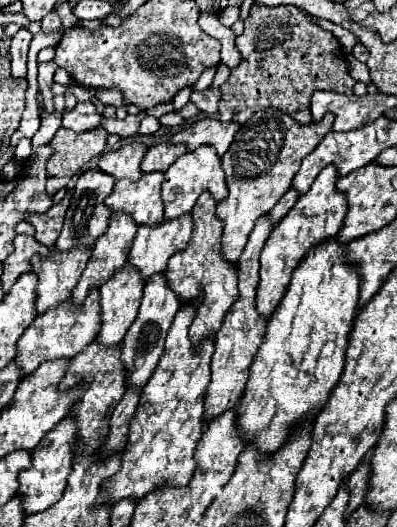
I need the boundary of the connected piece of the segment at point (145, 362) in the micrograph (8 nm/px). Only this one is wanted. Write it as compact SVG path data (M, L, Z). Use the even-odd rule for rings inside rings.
M154 273L144 287L144 297L140 303L140 311L136 321L130 325L126 337L124 337L124 345L122 345L122 361L126 365L128 371L128 387L144 387L154 371L154 367L158 365L158 359L162 355L164 349L164 337L172 325L172 319L176 315L176 311L180 309L180 299L178 295L170 289L166 273Z

